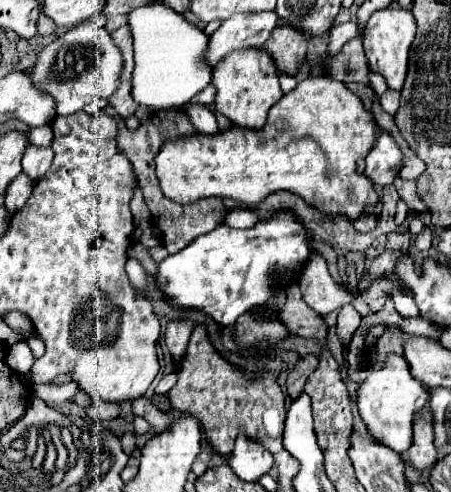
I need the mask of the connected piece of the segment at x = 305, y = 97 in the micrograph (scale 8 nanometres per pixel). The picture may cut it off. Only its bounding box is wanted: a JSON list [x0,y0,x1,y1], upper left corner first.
[156,76,378,222]

